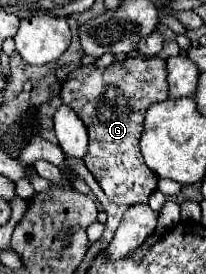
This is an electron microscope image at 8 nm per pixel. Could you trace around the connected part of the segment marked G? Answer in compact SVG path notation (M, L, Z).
M137 56L123 62L113 62L103 70L95 66L79 66L67 74L59 98L79 114L89 130L89 152L83 160L107 198L125 206L147 204L159 178L153 176L143 162L139 138L149 104L169 98L165 60L159 56Z

